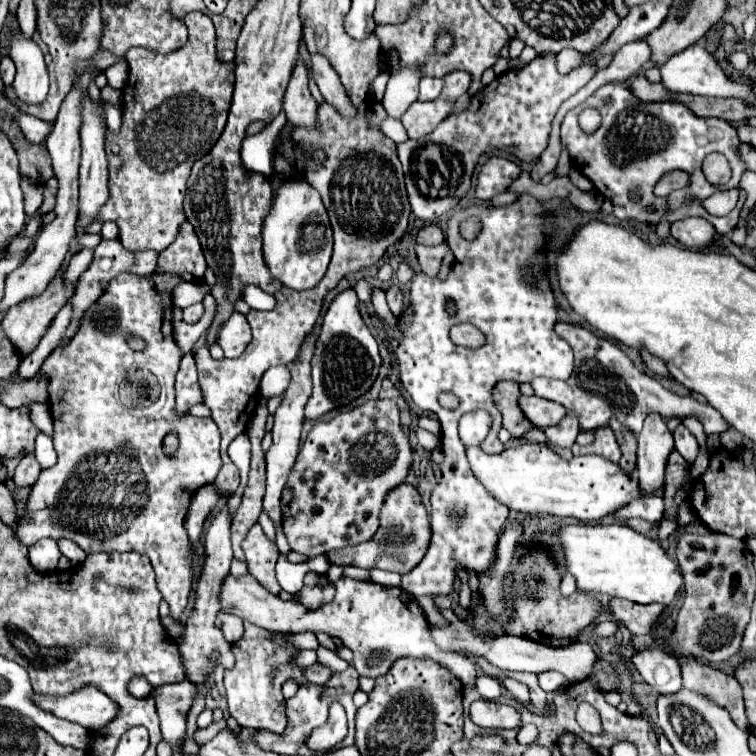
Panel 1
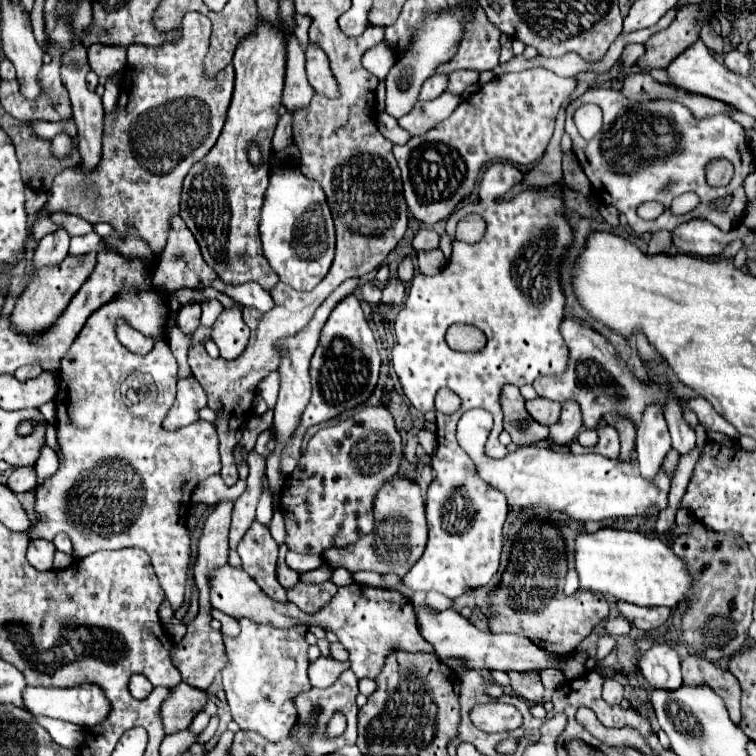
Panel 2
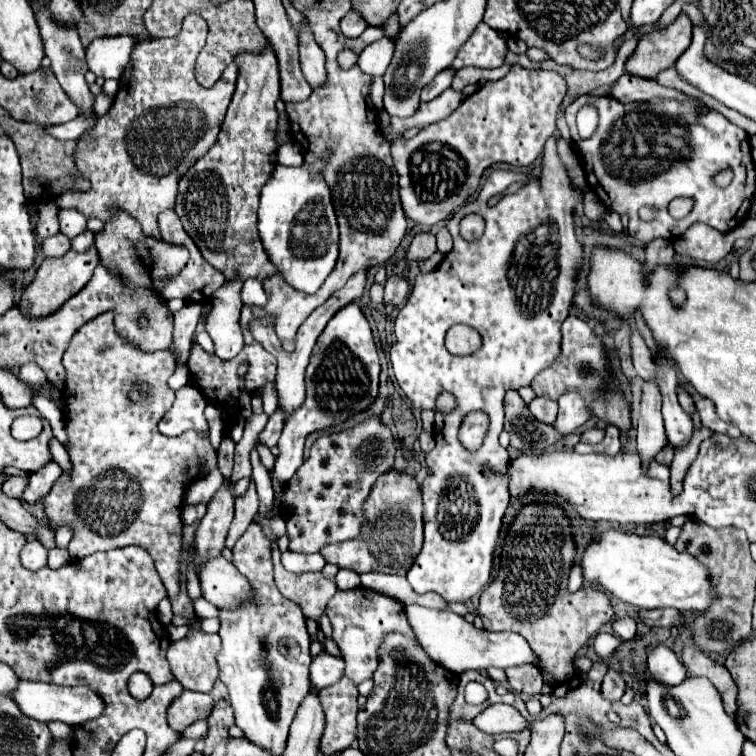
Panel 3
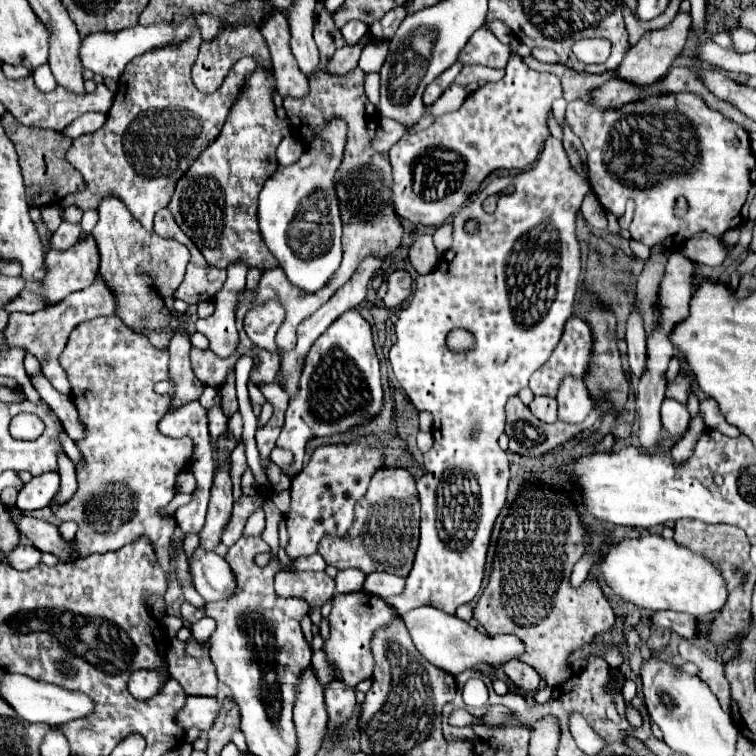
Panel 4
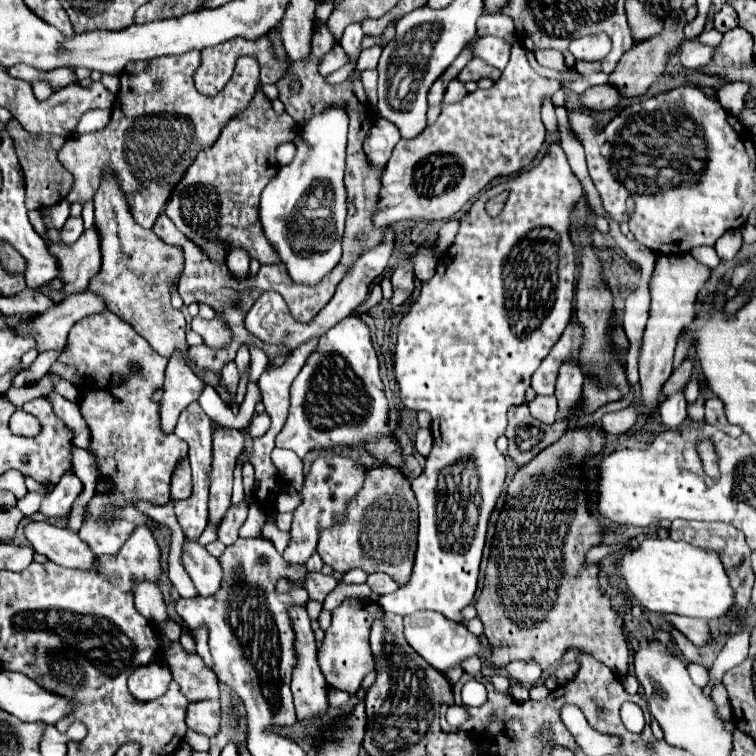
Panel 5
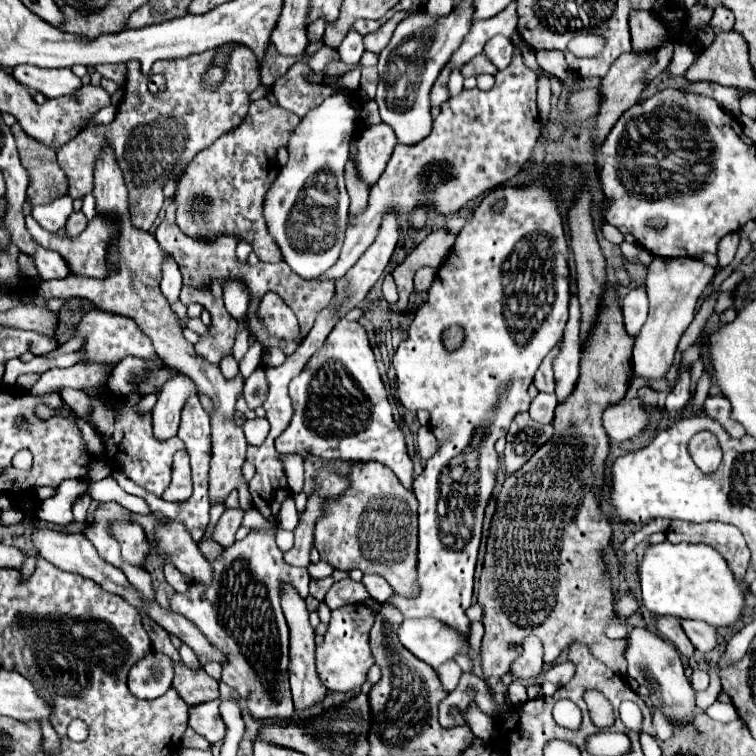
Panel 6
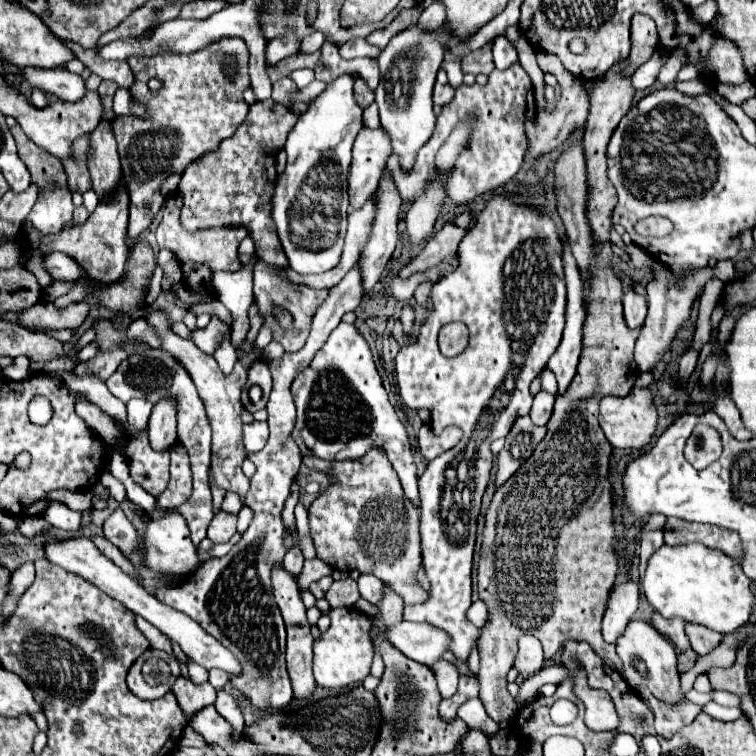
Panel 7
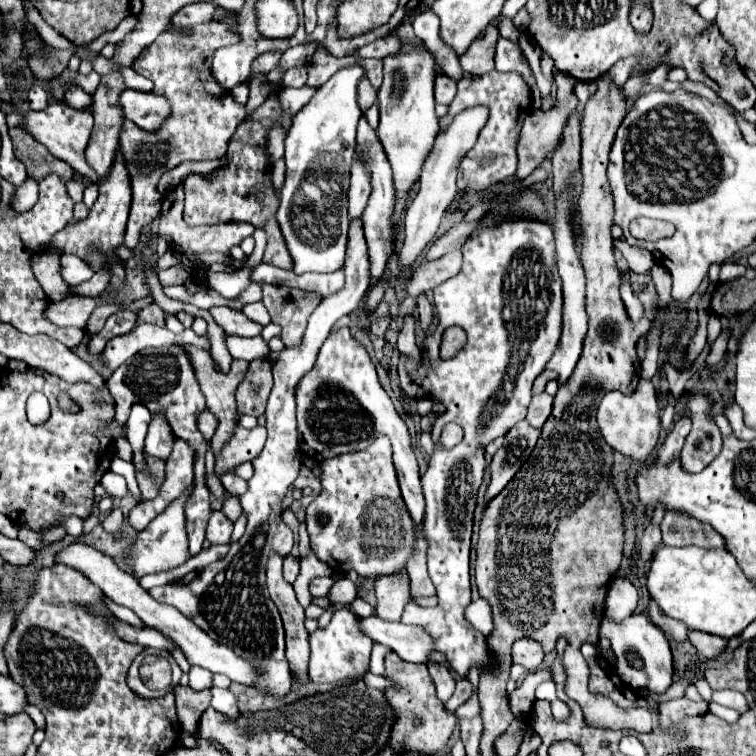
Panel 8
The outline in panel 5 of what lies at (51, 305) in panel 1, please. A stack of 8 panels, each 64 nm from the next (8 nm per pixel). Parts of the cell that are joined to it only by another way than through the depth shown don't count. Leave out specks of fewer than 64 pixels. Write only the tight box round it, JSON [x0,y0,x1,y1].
[28,210,102,292]

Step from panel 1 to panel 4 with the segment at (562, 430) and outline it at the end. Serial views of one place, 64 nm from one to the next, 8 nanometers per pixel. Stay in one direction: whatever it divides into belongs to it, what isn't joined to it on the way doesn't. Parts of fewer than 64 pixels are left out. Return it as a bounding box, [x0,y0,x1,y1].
[556,376,594,424]

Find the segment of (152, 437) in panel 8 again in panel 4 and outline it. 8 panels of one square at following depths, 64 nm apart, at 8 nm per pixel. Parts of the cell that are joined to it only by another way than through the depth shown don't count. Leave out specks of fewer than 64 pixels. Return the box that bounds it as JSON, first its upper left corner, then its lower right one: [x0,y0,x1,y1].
[170,332,204,410]

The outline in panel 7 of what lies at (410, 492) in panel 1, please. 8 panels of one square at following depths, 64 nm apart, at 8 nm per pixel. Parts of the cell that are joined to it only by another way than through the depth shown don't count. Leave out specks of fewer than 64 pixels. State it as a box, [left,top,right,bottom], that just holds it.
[304,448,428,604]

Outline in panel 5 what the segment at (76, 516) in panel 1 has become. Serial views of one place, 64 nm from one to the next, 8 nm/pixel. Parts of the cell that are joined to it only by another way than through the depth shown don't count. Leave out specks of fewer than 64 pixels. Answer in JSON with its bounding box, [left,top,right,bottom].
[58,310,188,556]

